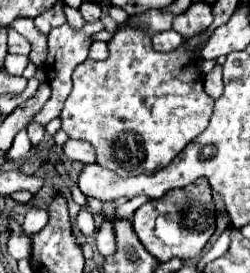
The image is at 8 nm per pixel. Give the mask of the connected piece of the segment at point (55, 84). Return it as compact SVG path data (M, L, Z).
M98 20L98 22L86 22L82 28L72 28L68 24L62 24L60 28L54 28L50 34L48 34L48 58L46 58L46 72L48 72L48 84L52 88L52 96L50 100L44 104L44 108L32 118L32 122L38 122L42 126L46 126L50 120L58 118L60 112L62 112L62 106L64 106L64 100L68 98L70 90L72 90L72 72L78 64L82 64L86 58L88 58L88 50L90 50L90 44L94 42L92 36L96 32L104 30L104 24Z

